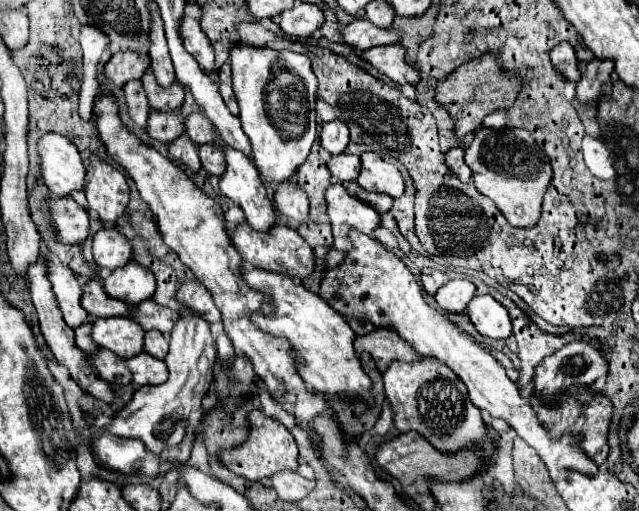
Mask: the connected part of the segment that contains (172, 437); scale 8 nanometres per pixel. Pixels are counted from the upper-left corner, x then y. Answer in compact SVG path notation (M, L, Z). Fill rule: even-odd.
M179 306L179 320L171 330L169 354L165 362L169 366L169 380L157 386L139 386L133 398L113 416L107 430L119 438L135 438L145 442L147 450L161 456L163 450L177 446L185 432L189 414L201 408L201 398L207 394L213 380L213 364L217 360L215 340L211 336L209 324L195 312Z

